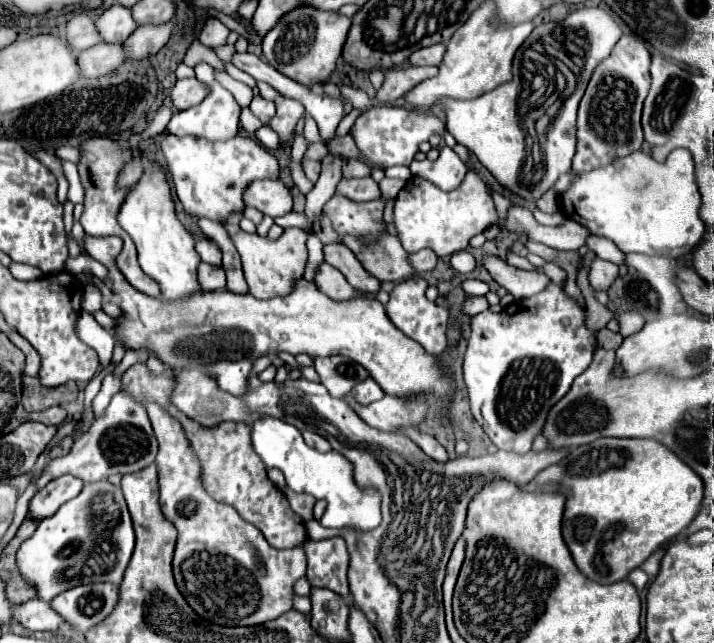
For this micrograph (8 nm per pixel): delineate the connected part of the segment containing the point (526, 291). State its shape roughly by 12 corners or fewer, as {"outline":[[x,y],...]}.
{"outline":[[494,254],[482,266],[516,300],[548,286],[548,276],[514,268]]}

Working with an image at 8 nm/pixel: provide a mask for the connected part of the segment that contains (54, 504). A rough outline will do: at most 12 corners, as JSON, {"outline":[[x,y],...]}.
{"outline":[[72,474],[50,480],[30,500],[32,518],[48,518],[76,498],[84,482]]}

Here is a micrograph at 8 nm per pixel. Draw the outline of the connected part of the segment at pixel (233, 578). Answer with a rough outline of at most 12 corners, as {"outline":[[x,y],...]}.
{"outline":[[142,404],[160,444],[174,578],[202,618],[292,610],[304,550],[272,548],[216,502],[182,424]]}

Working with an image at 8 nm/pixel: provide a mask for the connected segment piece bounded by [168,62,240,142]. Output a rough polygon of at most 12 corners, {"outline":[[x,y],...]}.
{"outline":[[200,62],[208,96],[172,116],[168,132],[224,142],[238,134],[240,106]]}

